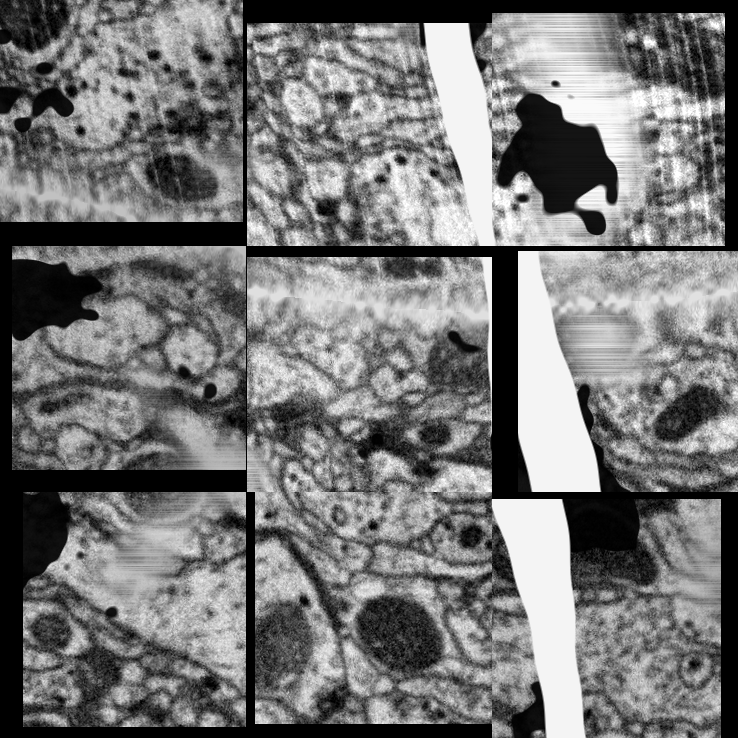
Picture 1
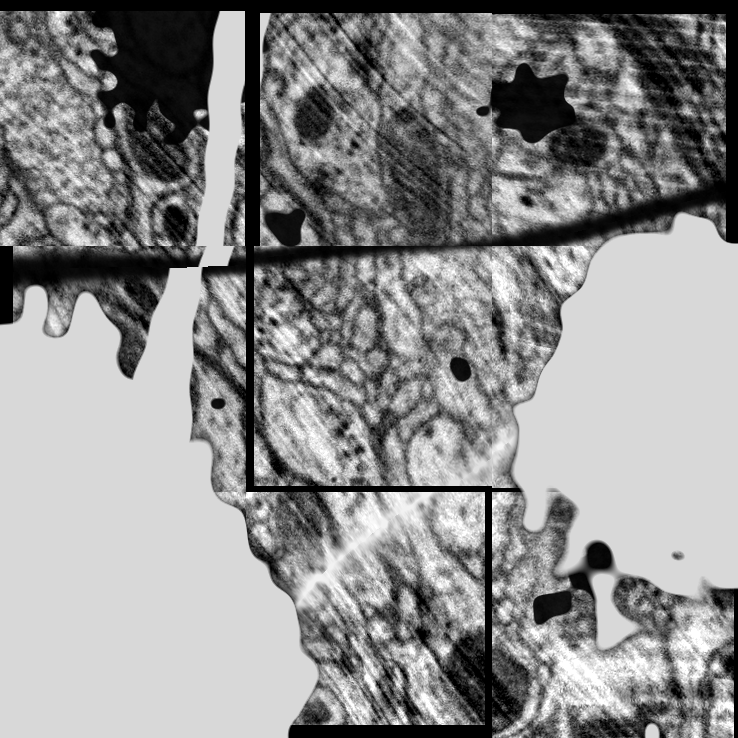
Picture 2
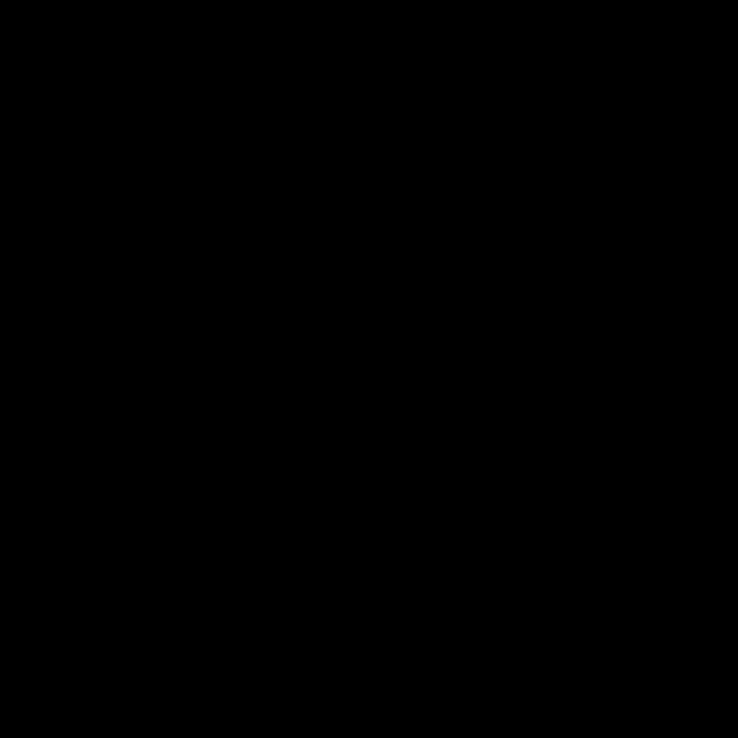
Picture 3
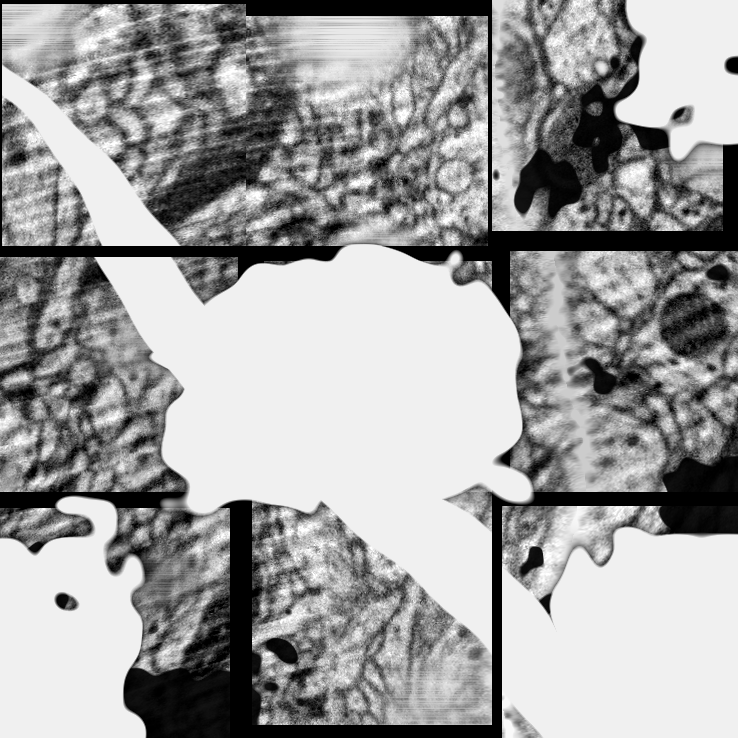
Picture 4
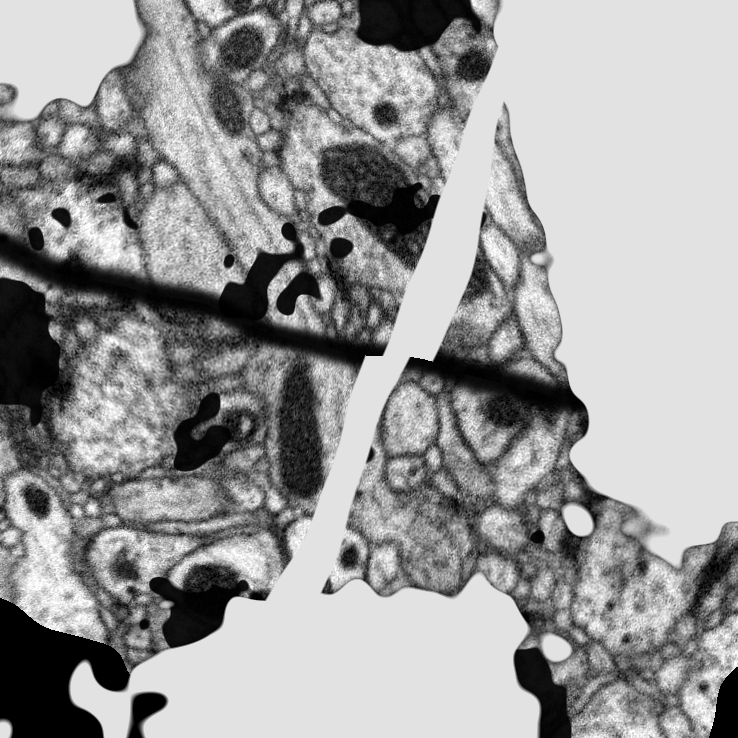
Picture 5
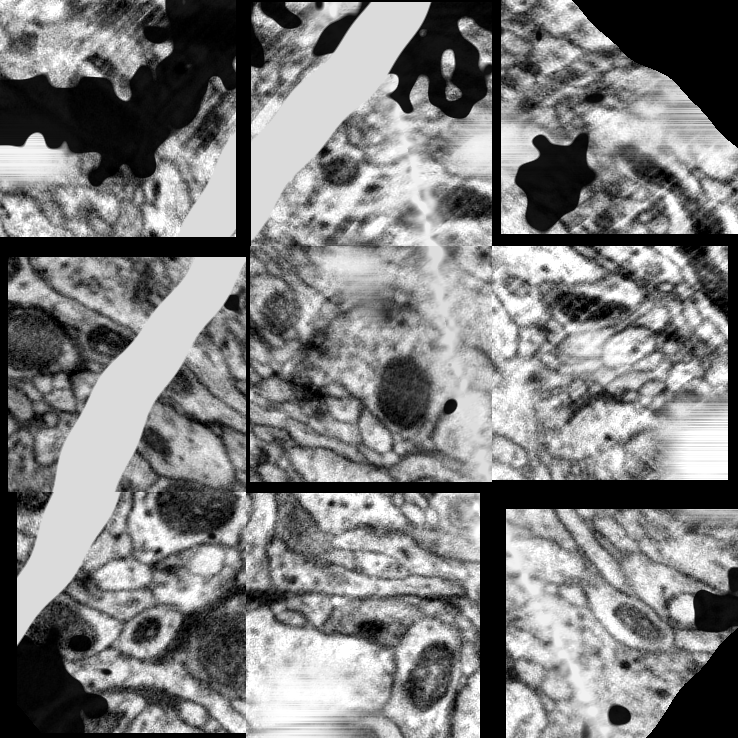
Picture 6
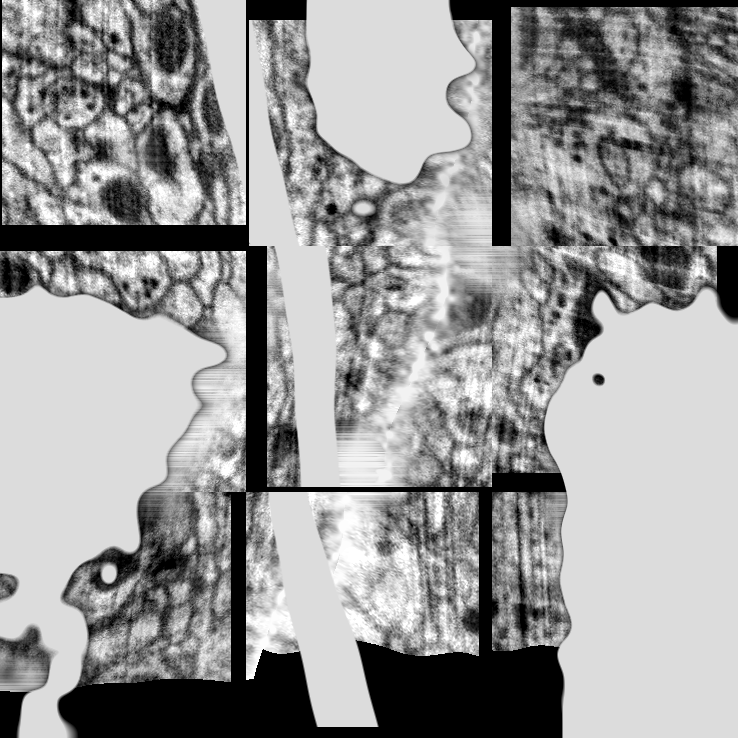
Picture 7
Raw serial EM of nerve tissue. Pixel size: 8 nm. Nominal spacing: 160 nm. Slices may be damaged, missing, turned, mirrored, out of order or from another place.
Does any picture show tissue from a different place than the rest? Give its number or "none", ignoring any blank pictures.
5

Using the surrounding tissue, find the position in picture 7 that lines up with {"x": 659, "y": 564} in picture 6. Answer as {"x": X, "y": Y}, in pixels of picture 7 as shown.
{"x": 453, "y": 645}

